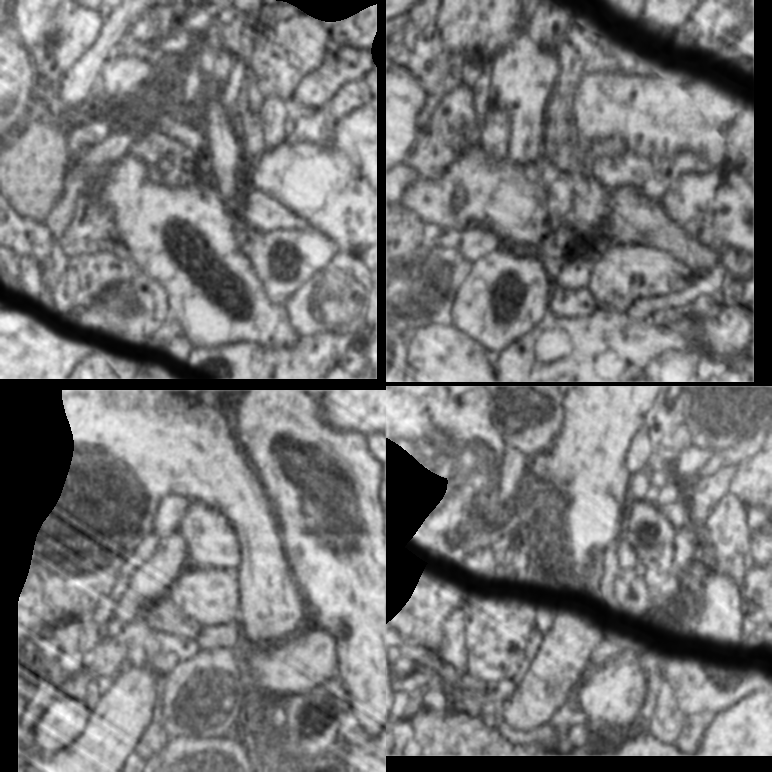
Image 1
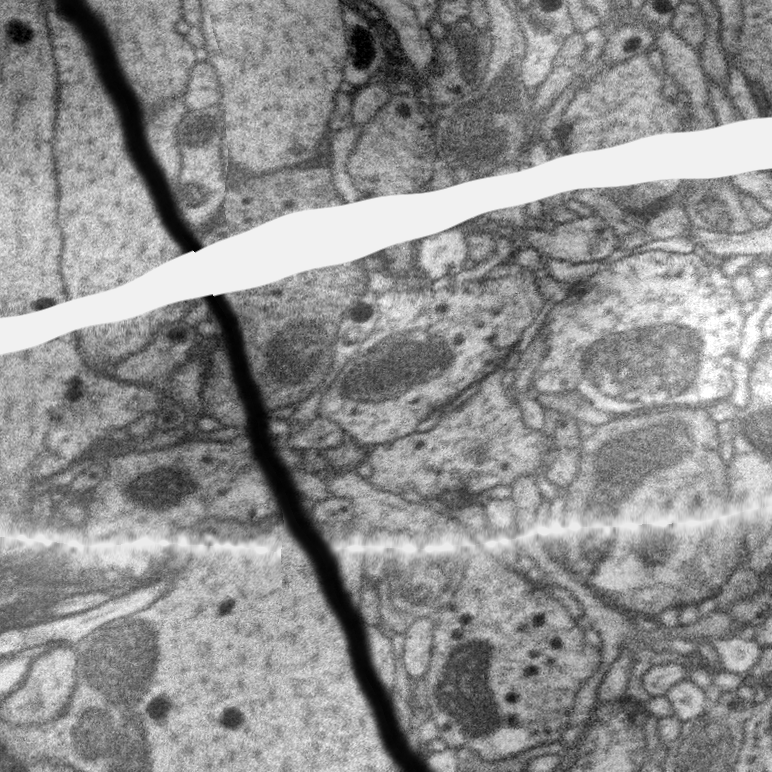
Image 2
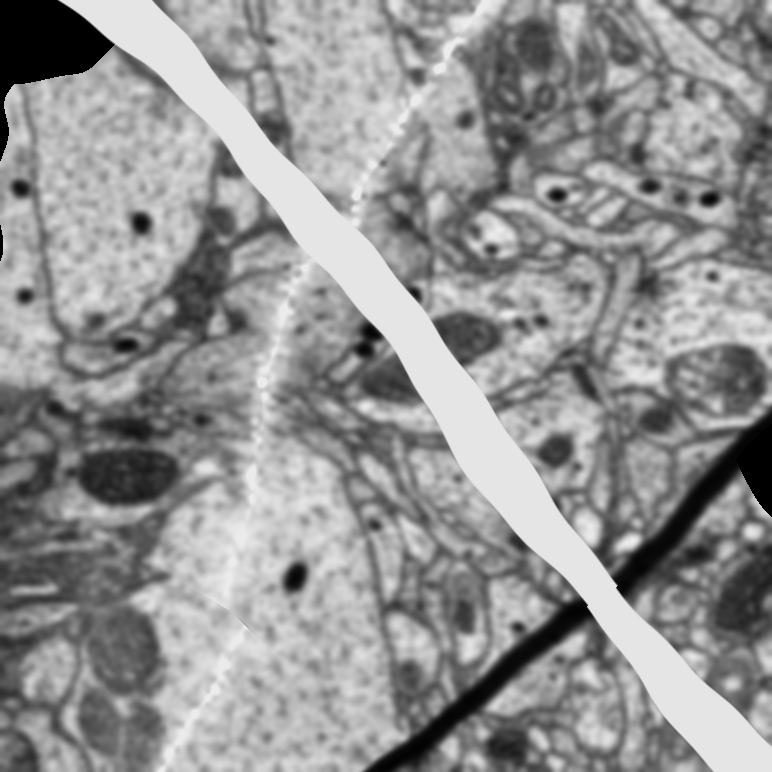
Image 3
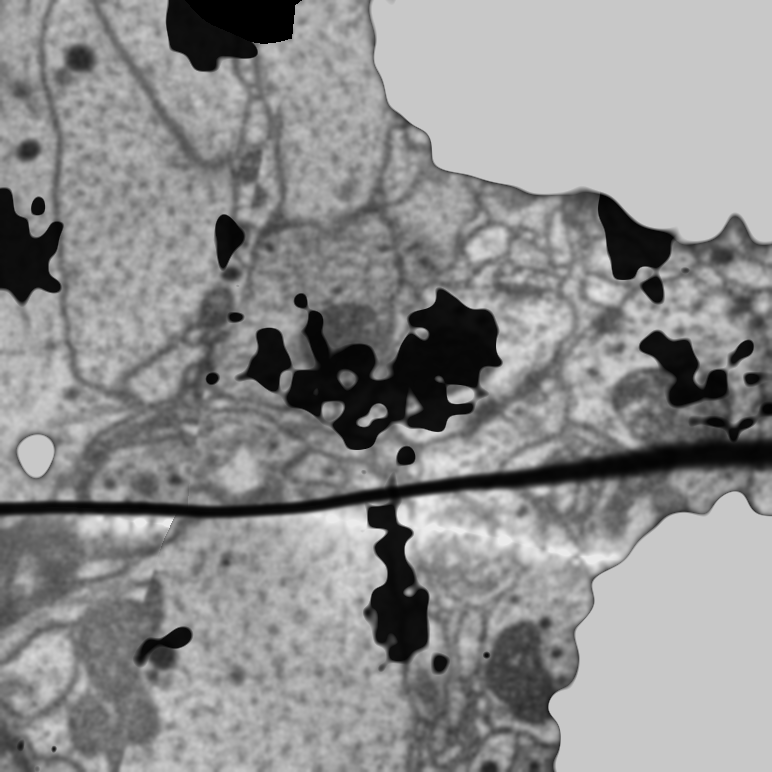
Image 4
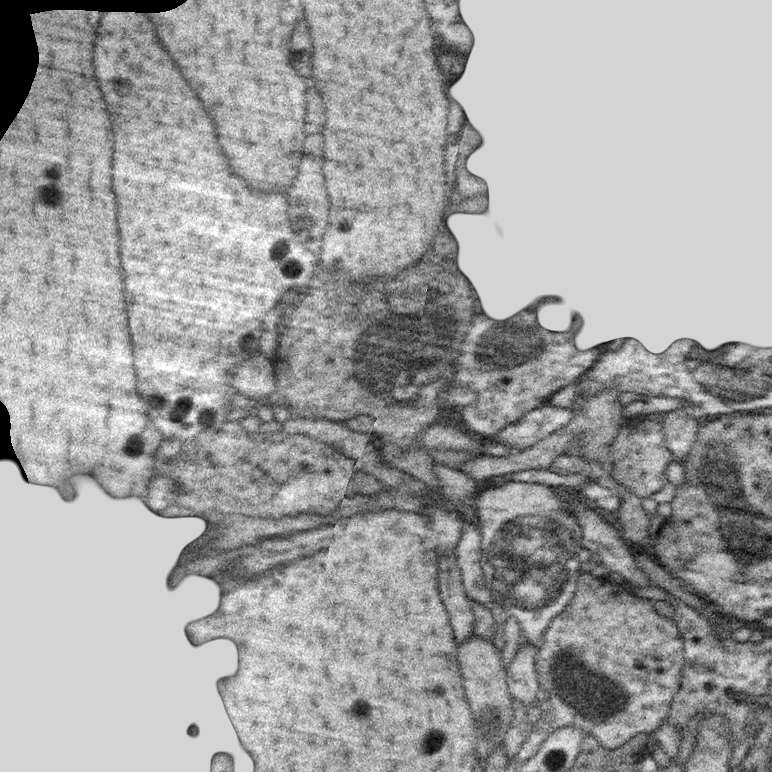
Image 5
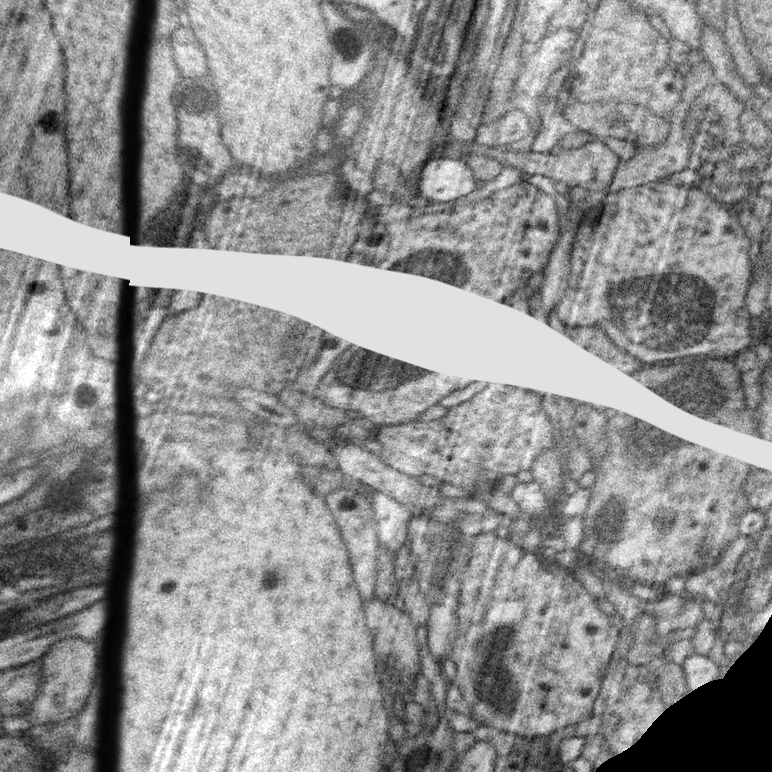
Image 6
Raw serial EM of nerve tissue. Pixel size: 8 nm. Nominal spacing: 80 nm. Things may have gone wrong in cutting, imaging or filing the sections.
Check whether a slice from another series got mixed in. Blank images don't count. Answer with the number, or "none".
1

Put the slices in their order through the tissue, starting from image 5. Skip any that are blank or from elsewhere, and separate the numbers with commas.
5, 4, 2, 6, 3

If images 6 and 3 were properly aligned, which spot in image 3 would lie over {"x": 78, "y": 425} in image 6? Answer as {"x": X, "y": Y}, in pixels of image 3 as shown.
{"x": 43, "y": 436}

